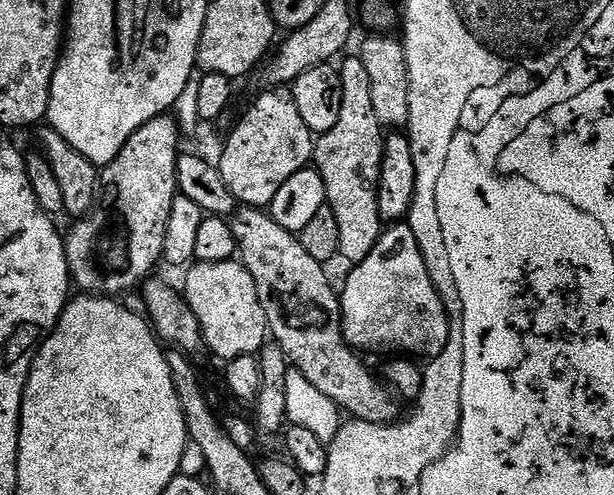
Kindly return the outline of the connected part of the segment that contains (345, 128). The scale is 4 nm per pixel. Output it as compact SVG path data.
M357 55L342 58L343 65L338 66L341 75L341 115L331 130L318 134L313 154L314 168L318 169L325 183L327 204L337 215L337 228L341 230L341 247L339 257L342 260L358 263L377 247L377 239L383 233L385 222L381 219L381 211L377 211L377 187L381 179L381 163L383 162L384 126L377 119L377 111L373 107L373 99L369 92L369 74L365 72L365 63Z

